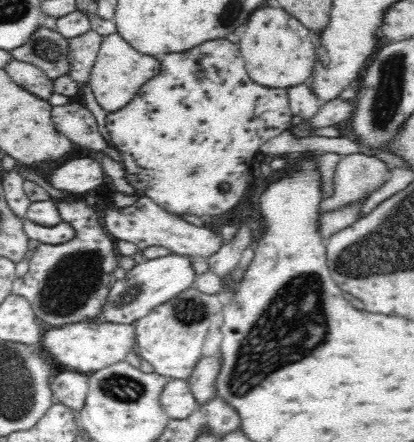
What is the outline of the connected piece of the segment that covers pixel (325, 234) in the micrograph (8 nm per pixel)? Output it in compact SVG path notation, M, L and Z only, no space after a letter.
M365 199L338 207L329 212L322 212L318 219L321 238L325 241L335 233L355 223L359 219L363 203L365 203Z

